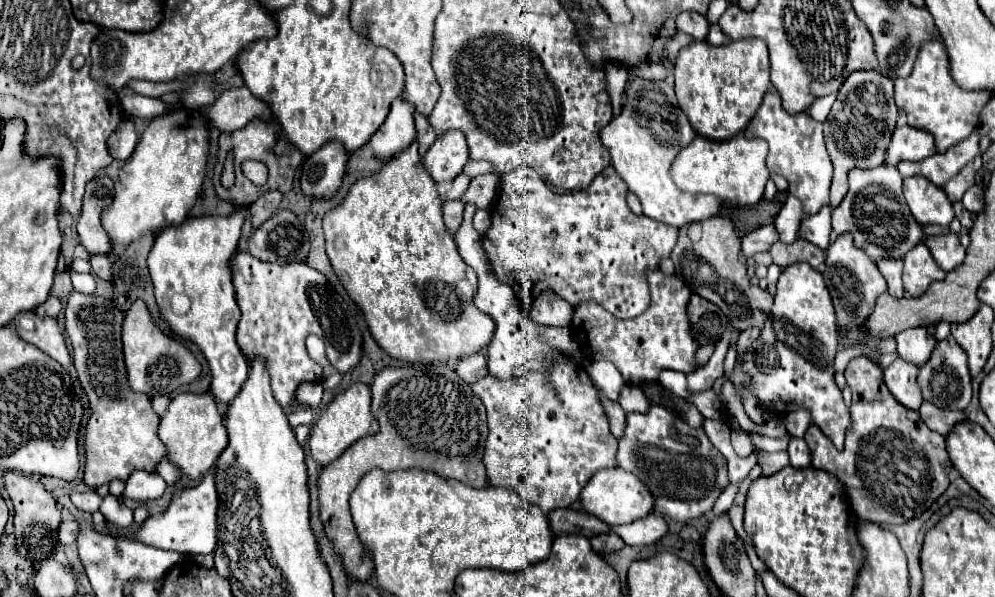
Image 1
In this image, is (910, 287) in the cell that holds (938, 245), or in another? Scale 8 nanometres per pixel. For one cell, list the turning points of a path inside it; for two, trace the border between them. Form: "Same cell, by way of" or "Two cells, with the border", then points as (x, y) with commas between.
Two cells, with the border (924, 244), (929, 248), (937, 265), (946, 274)

